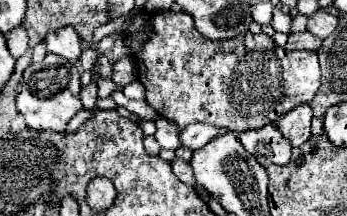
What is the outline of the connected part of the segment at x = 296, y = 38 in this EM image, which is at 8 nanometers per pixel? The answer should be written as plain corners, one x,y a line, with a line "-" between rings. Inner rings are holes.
308,31
304,33
292,33
288,35
288,43
286,43
286,49
308,49
308,51
318,51
318,47
322,45
322,39
310,35

